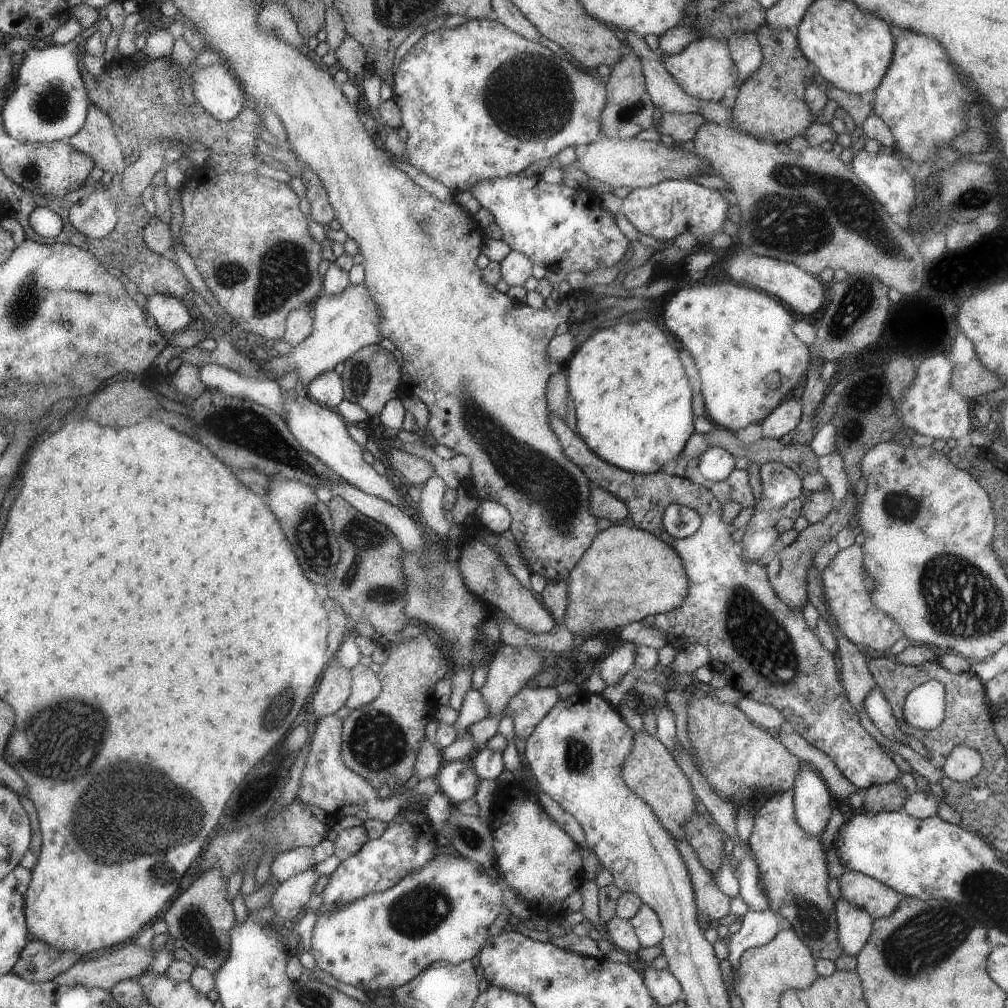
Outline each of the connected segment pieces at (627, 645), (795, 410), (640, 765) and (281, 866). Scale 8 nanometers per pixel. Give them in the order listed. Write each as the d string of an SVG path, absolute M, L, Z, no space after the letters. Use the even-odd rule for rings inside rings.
M623 641L613 648L603 660L601 675L607 686L618 685L623 676L635 664L638 646L633 642Z
M794 396L770 413L760 424L762 425L762 434L769 439L779 439L792 432L800 421L803 415L803 402L796 400Z
M640 731L638 734L631 754L624 762L625 782L651 806L651 810L655 811L655 815L676 841L686 841L684 824L696 812L695 790L692 790L686 772L682 772L682 767L674 762L672 754L660 740L656 740L656 737L646 731Z
M306 845L291 848L275 857L271 864L271 872L278 886L287 878L314 866L313 847Z

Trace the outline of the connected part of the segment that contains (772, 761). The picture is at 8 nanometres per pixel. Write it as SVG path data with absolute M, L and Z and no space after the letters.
M706 692L701 698L690 698L687 734L690 744L696 749L700 772L716 792L724 792L731 801L736 791L747 786L753 786L753 792L742 805L763 790L774 794L795 788L802 761L773 732L754 724L736 705L720 703Z

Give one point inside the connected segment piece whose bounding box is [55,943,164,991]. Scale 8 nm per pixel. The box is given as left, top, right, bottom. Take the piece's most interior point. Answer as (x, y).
(110, 969)

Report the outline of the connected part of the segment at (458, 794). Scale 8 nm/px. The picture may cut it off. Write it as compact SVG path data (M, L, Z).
M456 759L443 766L436 776L436 783L453 806L470 798L476 792L478 786L477 772L475 768L468 766L463 759Z

